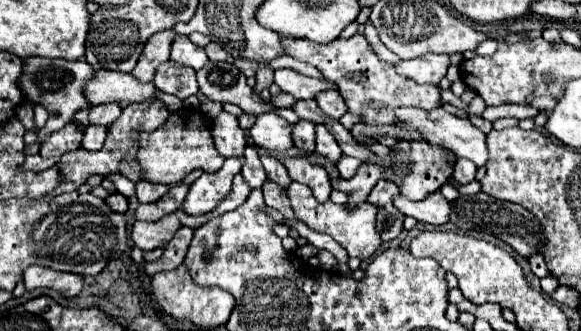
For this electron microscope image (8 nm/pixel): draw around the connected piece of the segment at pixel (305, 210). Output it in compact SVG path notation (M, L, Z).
M292 183L288 187L288 195L290 195L290 201L292 201L292 209L296 213L296 217L300 221L304 221L310 229L318 231L318 233L328 233L332 235L346 251L350 257L358 257L358 259L368 259L372 257L382 241L380 241L380 235L376 233L376 207L368 205L368 203L362 203L360 207L354 207L352 211L348 211L348 208L341 204L332 203L332 201L326 201L326 203L318 203L314 197L312 197L312 191L302 185L302 183Z

